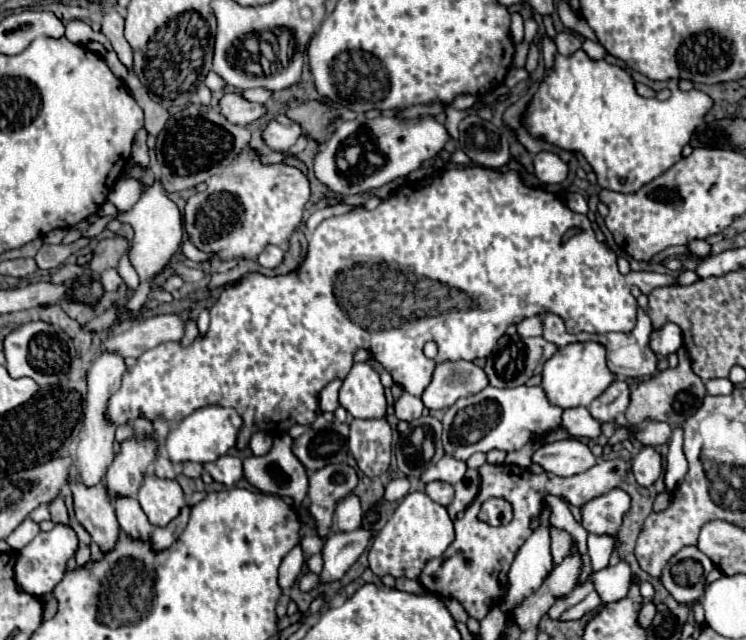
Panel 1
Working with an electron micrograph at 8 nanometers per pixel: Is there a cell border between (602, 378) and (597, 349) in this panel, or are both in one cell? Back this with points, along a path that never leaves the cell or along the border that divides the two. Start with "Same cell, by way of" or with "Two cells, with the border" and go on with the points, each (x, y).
Same cell, by way of (602, 364)

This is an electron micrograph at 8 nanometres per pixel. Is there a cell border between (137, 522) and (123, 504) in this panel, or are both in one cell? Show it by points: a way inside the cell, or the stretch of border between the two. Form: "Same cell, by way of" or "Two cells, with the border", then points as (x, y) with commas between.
Same cell, by way of (129, 514)

